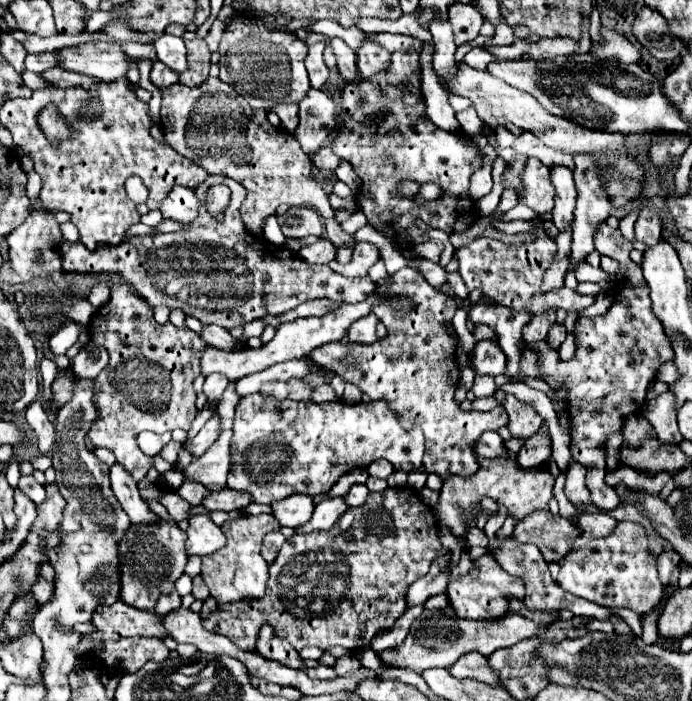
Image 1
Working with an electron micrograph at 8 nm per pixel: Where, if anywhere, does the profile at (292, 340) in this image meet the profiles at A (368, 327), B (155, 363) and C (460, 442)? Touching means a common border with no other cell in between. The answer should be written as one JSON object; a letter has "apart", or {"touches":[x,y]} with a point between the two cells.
{"A":{"touches":[357,320]},"B":{"touches":[201,358]},"C":{"touches":[382,300]}}

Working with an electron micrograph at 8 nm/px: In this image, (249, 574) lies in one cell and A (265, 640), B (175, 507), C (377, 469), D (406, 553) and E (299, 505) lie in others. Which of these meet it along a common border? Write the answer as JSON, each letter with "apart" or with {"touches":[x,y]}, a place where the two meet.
{"A":"apart","B":"apart","C":"apart","D":{"touches":[253,598]},"E":{"touches":[275,518]}}

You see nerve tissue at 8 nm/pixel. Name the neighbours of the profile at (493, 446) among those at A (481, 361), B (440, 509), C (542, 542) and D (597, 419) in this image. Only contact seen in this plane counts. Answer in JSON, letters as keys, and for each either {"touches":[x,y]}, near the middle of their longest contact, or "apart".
{"A":"apart","B":{"touches":[501,455]},"C":"apart","D":"apart"}

